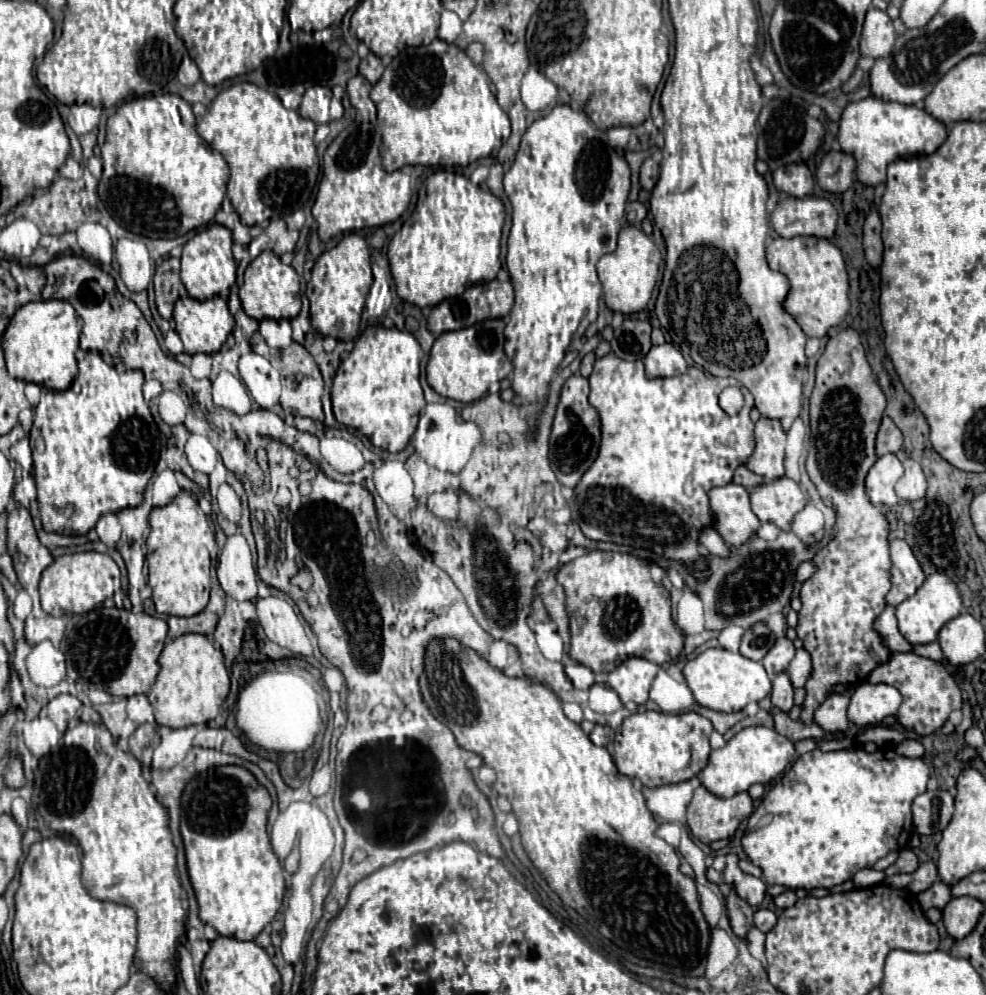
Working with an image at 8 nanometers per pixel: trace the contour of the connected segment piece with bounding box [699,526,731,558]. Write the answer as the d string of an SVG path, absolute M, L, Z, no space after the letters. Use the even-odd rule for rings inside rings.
M705 526L705 530L701 530L701 538L699 538L699 542L709 550L709 554L713 554L713 556L729 556L731 552L729 552L729 548L725 546L725 542L723 542L723 538L717 534L717 530L715 528L709 528L709 526Z

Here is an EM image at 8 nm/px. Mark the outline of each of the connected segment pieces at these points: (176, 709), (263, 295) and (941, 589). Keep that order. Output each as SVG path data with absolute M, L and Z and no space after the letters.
M183 634L181 638L167 640L159 656L159 674L149 692L149 702L159 726L187 728L215 720L229 694L229 674L223 654L215 650L213 642L203 634Z
M265 250L247 266L245 282L239 290L239 298L241 298L245 314L249 314L255 320L263 320L263 318L273 318L273 320L287 318L287 320L291 320L301 310L299 290L301 290L299 274L293 270L293 266L283 264L277 254L273 254L271 250Z
M931 574L925 578L921 588L911 598L903 600L895 608L895 616L897 616L899 632L903 634L905 640L909 640L911 644L929 644L937 638L941 626L951 618L959 616L961 610L963 610L963 602L957 592L957 586L945 574Z

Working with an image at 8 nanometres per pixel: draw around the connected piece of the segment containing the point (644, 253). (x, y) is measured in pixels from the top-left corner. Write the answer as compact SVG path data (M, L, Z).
M633 226L621 228L617 248L611 254L601 256L601 260L597 262L597 272L603 284L607 306L613 312L623 312L623 314L633 314L633 312L643 310L655 290L659 262L661 262L659 248L641 228L633 228Z

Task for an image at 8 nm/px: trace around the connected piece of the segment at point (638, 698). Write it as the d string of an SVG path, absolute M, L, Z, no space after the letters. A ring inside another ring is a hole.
M629 656L625 662L621 662L615 670L609 672L607 684L619 694L623 704L627 702L645 704L657 670L659 670L657 664L645 658Z

